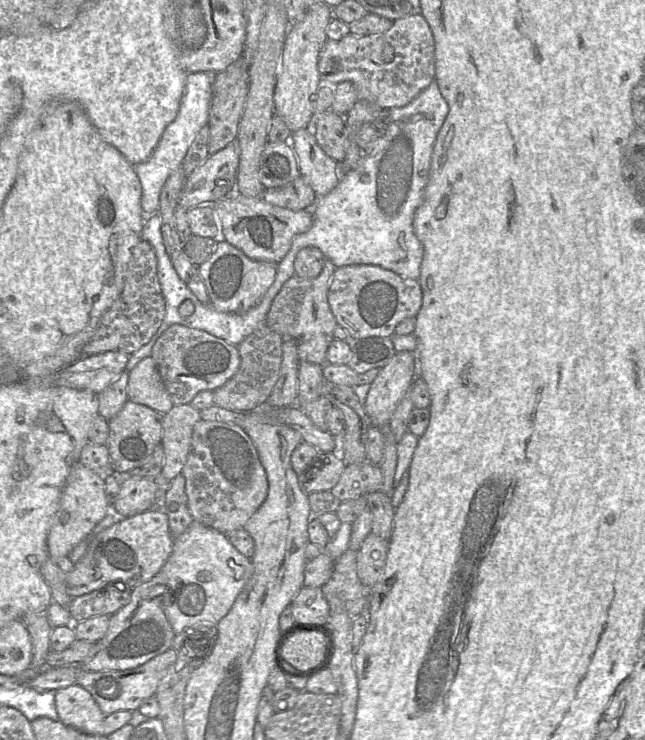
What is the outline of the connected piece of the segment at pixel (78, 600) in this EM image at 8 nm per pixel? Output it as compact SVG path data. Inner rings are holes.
M108 585L72 599L68 611L73 623L94 616L111 616L127 605L131 598L131 589L121 585Z

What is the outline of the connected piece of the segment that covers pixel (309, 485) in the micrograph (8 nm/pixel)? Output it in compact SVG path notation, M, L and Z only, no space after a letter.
M338 452L319 453L306 472L298 476L300 487L306 494L331 491L338 483L346 463Z

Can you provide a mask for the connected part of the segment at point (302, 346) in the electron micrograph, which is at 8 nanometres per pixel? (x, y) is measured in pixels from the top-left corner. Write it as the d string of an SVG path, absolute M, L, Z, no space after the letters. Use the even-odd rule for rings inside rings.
M325 259L321 273L312 279L293 275L275 296L265 318L265 325L281 337L291 337L297 343L297 355L300 362L310 362L324 366L327 349L334 340L333 332L338 325L328 303L328 291L334 264Z

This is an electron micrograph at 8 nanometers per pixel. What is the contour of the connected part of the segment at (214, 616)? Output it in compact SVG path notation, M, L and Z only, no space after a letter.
M193 520L190 527L174 540L173 551L159 571L168 591L163 595L164 613L177 635L193 629L215 629L219 621L232 608L237 596L252 576L251 559L241 554L228 540L227 535Z

